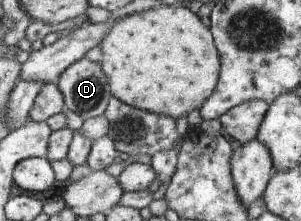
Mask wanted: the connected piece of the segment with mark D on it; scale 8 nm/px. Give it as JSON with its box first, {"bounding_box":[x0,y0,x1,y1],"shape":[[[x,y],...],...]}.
{"bounding_box":[56,57,113,120],"shape":[[[88,57],[73,62],[56,81],[62,93],[65,109],[80,114],[84,120],[105,114],[113,96],[100,62]]]}

